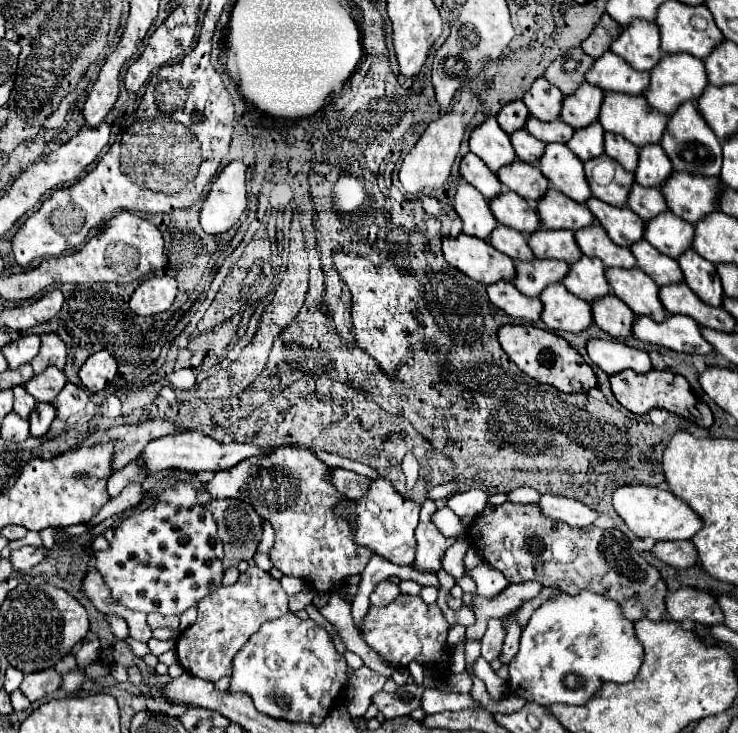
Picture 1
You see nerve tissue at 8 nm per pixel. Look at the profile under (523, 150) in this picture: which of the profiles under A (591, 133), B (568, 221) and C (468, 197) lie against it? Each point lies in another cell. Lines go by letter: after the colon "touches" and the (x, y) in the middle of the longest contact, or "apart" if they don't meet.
A: apart
B: apart
C: apart

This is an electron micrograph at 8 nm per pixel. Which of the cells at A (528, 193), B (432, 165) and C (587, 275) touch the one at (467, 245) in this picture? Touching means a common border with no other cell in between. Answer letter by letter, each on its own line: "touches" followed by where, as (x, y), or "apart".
A: apart
B: apart
C: apart

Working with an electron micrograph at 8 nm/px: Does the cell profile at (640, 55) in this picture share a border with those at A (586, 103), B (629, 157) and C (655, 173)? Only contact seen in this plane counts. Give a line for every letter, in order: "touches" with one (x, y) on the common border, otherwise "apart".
A: apart
B: apart
C: apart

